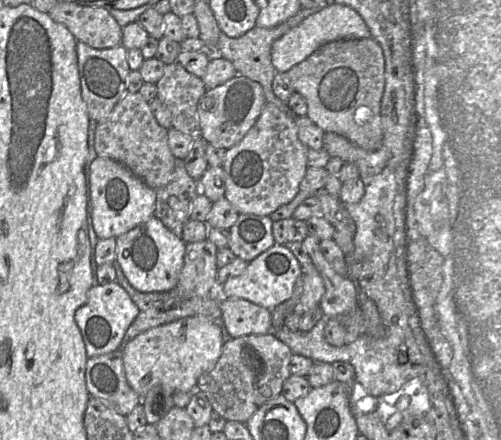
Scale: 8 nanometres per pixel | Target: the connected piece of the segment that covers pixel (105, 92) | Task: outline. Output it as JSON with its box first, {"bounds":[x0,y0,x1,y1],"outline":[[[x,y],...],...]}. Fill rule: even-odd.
{"bounds":[76,42,130,122],"outline":[[[77,42],[76,52],[81,84],[81,97],[86,104],[89,119],[103,122],[114,106],[127,92],[126,78],[130,72],[127,49],[122,45],[106,49],[94,49],[83,42]]]}

